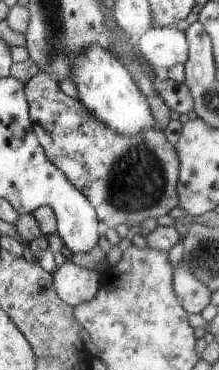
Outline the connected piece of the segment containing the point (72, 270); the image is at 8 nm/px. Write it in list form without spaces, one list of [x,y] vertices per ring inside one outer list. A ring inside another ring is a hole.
[[[70,260],[53,272],[55,291],[73,307],[88,303],[95,298],[100,288],[100,273],[73,264]]]

